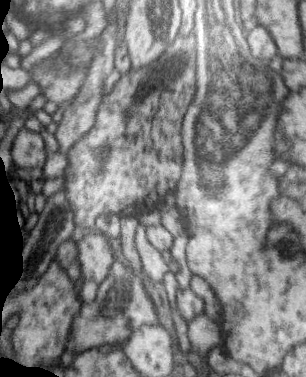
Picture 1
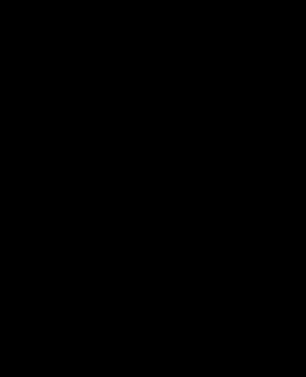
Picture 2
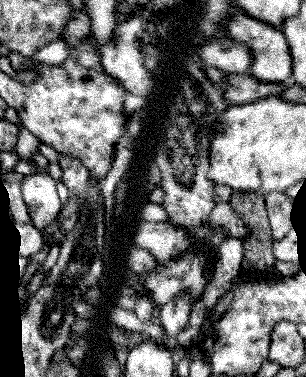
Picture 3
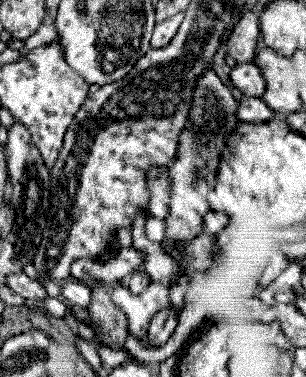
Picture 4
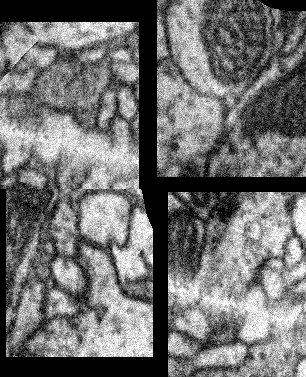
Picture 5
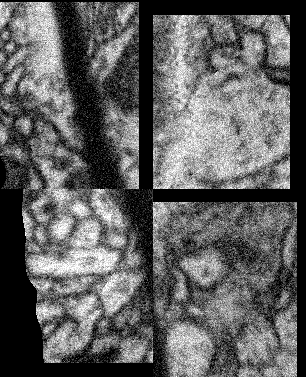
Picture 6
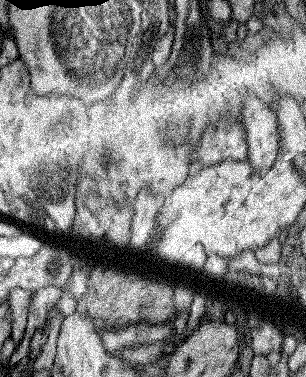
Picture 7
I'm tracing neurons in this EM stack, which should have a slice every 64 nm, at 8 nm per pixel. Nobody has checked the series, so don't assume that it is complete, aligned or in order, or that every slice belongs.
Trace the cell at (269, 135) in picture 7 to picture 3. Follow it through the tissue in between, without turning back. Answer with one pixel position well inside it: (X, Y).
(226, 56)

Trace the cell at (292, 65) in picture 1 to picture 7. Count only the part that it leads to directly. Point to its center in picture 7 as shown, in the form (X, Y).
(228, 139)

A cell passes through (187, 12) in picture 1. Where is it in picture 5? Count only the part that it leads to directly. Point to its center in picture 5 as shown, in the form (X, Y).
(295, 37)

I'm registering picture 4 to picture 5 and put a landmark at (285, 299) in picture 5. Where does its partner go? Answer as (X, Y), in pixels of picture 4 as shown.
(129, 265)

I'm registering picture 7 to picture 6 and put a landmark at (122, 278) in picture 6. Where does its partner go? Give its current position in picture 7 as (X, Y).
(22, 289)

